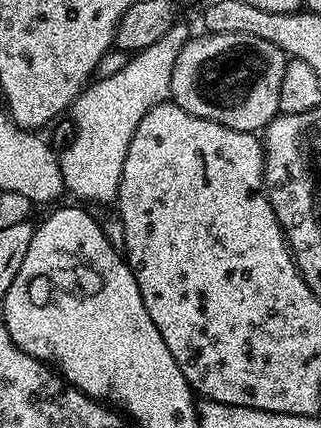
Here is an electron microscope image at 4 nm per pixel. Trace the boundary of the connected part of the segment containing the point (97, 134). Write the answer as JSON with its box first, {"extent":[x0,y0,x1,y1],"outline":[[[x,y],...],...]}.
{"extent":[59,32,189,203],"outline":[[[171,32],[160,36],[155,44],[129,57],[120,71],[108,78],[94,80],[78,95],[70,109],[74,122],[74,138],[59,153],[61,178],[65,191],[85,202],[113,203],[119,192],[128,144],[135,135],[136,125],[144,115],[170,98],[172,68],[176,56],[189,41],[189,35]]]}

